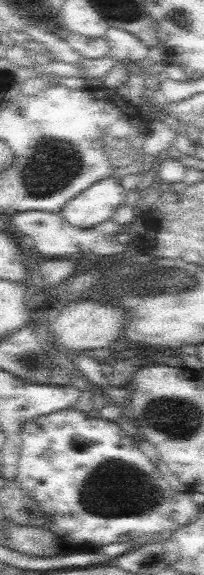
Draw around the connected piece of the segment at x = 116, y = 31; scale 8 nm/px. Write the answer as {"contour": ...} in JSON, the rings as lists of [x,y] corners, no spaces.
{"contour":[[[112,26],[109,27],[105,35],[110,46],[110,53],[117,61],[127,63],[127,61],[142,61],[147,59],[149,47],[136,35],[124,29]]]}

